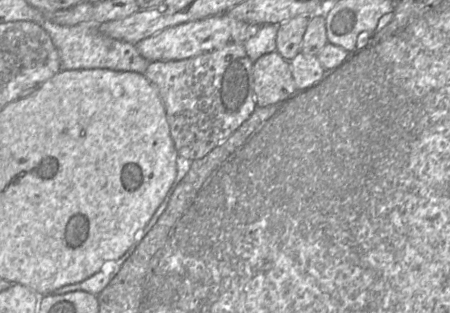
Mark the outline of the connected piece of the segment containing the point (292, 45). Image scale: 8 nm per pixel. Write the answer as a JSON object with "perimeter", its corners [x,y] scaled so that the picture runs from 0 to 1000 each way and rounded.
{"perimeter":[[[658,51],[618,80],[613,163],[636,192],[649,192],[667,163],[673,115],[691,51]]]}

